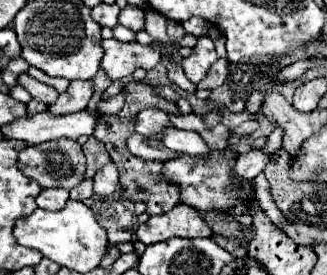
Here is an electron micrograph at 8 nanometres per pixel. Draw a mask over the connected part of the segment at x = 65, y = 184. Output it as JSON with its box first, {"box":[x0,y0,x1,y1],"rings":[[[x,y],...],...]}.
{"box":[17,138,85,190],"rings":[[[59,138],[59,140],[53,140],[53,142],[23,148],[19,152],[17,166],[25,176],[35,178],[41,188],[65,188],[65,190],[71,190],[73,186],[77,186],[83,180],[85,156],[83,156],[81,146],[75,140]]]}

